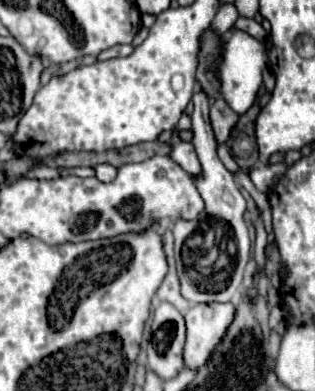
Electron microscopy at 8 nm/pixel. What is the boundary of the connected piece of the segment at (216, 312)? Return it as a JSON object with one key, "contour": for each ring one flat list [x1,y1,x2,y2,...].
{"contour":[[197,304,185,314,187,342,183,348,183,362,189,370,199,370,211,356,213,348,227,332,231,316,235,312,233,304]]}

